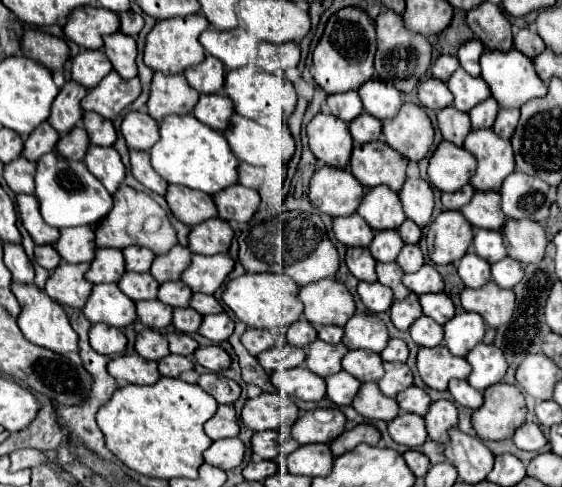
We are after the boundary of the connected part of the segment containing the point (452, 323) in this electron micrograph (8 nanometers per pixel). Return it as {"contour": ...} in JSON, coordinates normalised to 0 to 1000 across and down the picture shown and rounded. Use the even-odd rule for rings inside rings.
{"contour":[[[815,643],[790,667],[790,708],[804,729],[829,733],[861,692],[861,655],[847,643]]]}

